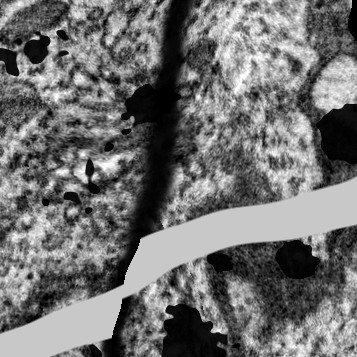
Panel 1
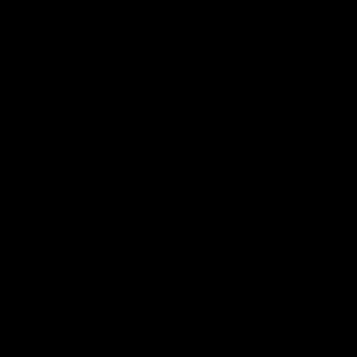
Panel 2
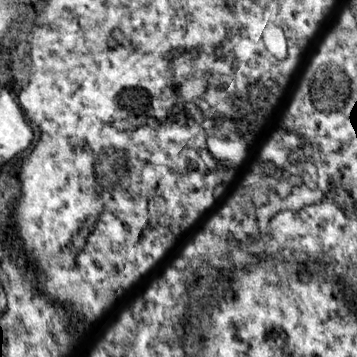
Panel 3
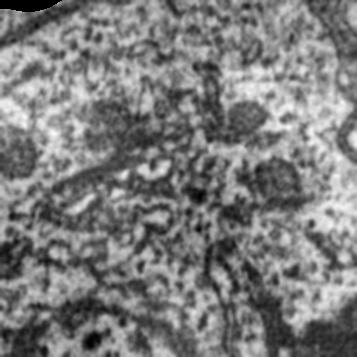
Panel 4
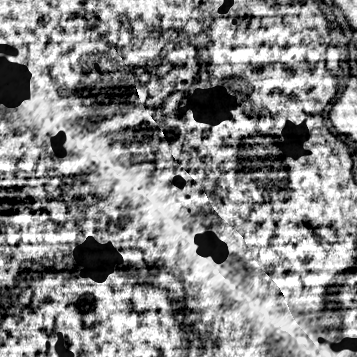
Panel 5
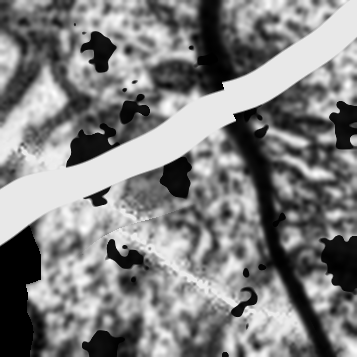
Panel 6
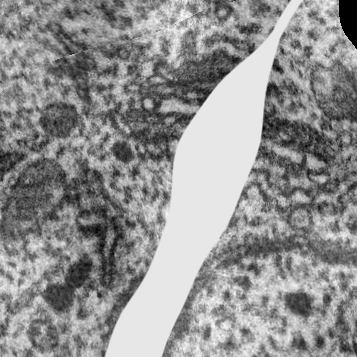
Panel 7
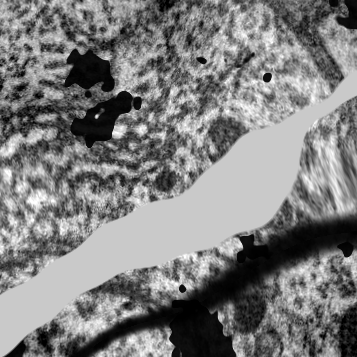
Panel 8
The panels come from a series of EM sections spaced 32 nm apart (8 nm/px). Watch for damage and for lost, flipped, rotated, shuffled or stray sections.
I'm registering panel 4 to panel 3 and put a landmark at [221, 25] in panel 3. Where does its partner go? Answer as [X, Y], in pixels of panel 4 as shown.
[168, 76]

